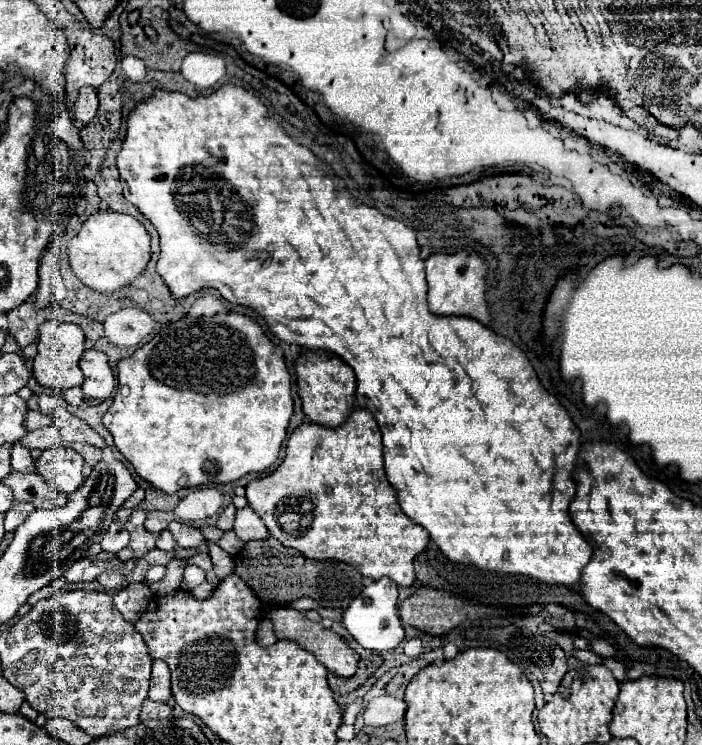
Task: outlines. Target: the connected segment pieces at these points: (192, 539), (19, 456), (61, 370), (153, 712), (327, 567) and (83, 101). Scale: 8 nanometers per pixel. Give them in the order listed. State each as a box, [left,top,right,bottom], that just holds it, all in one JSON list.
[[168,522,204,548],[12,444,36,474],[34,320,86,390],[140,698,172,718],[234,536,362,610],[74,86,98,124]]

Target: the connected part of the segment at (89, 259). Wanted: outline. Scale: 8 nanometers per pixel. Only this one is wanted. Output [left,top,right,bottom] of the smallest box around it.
[68,210,150,294]

